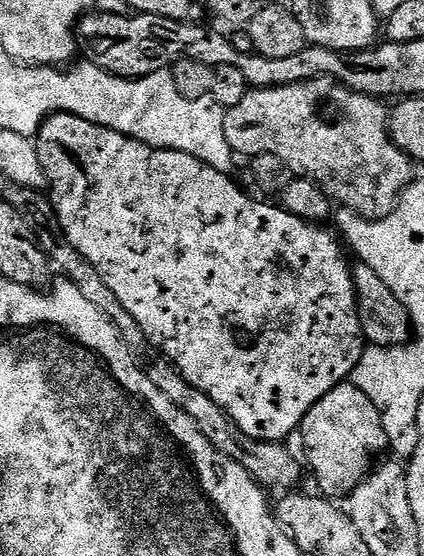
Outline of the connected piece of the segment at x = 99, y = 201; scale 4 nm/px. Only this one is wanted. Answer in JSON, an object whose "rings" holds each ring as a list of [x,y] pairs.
{"rings":[[[54,113],[46,118],[37,134],[36,144],[40,166],[46,173],[48,196],[66,236],[65,241],[72,243],[72,247],[76,247],[76,251],[80,251],[80,255],[84,255],[84,259],[100,271],[104,283],[112,287],[112,295],[116,295],[116,299],[124,303],[124,311],[140,323],[155,350],[161,356],[170,358],[184,380],[204,391],[212,403],[219,405],[238,424],[240,431],[257,441],[285,442],[286,437],[301,426],[310,408],[353,374],[363,351],[368,348],[368,342],[362,335],[354,274],[351,266],[346,266],[347,254],[343,242],[333,232],[330,234],[326,227],[300,219],[277,204],[265,205],[262,201],[253,201],[230,182],[227,174],[216,171],[192,155],[171,149],[154,149],[143,141],[125,137],[122,133],[71,113]]]}

